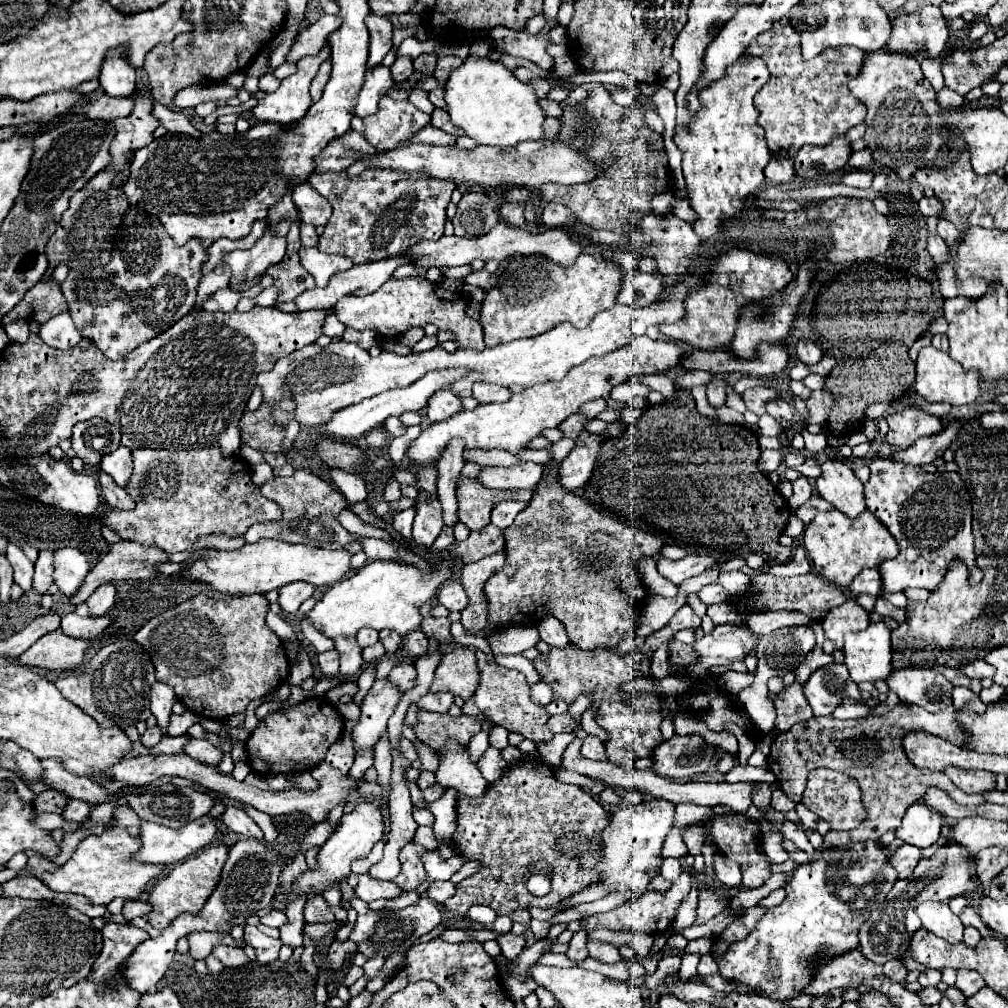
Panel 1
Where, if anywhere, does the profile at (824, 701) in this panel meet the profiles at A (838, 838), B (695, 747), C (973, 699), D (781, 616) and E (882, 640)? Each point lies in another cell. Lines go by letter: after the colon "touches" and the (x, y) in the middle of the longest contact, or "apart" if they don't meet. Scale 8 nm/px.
A: touches (823, 715)
B: apart
C: apart
D: apart
E: touches (849, 673)

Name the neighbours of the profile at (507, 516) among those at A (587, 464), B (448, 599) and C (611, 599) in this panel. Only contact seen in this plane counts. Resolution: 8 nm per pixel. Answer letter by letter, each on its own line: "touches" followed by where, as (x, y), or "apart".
A: apart
B: apart
C: touches (516, 517)

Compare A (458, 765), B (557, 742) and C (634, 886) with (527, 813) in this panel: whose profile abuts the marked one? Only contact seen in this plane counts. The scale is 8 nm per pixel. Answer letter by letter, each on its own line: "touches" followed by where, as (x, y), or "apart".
A: touches (475, 797)
B: touches (547, 763)
C: touches (601, 850)

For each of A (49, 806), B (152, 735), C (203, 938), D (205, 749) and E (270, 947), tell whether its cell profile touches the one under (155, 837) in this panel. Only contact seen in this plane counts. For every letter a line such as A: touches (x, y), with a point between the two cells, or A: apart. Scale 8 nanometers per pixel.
A: apart
B: apart
C: apart
D: apart
E: apart

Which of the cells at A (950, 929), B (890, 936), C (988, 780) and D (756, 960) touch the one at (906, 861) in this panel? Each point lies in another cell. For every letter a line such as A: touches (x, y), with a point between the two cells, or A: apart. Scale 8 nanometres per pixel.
A: apart
B: touches (911, 872)
C: apart
D: touches (893, 866)

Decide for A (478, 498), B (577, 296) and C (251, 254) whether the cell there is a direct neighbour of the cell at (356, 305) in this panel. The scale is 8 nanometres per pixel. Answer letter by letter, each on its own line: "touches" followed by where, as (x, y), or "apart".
A: apart
B: touches (483, 333)
C: apart

